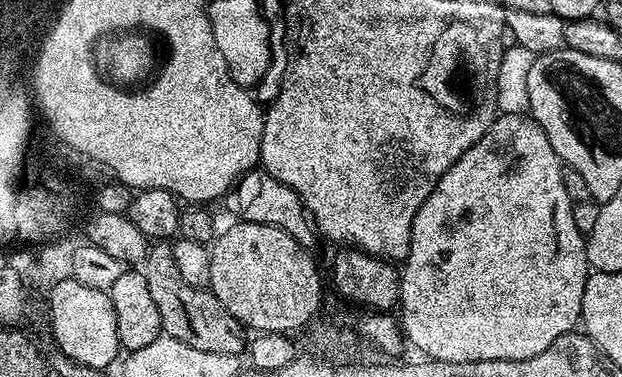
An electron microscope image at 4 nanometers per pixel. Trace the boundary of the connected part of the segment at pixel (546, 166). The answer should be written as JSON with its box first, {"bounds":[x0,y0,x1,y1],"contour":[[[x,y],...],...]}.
{"bounds":[398,114,590,361],"contour":[[[497,114],[496,120],[486,129],[486,133],[434,185],[434,193],[426,197],[422,209],[418,209],[418,217],[412,222],[410,233],[410,253],[403,260],[400,271],[400,302],[398,304],[399,322],[402,324],[402,335],[421,351],[421,356],[438,361],[494,361],[509,359],[522,361],[530,357],[538,357],[542,349],[550,349],[558,337],[577,330],[582,309],[582,293],[586,289],[586,281],[590,274],[588,266],[588,248],[586,235],[574,225],[572,216],[573,201],[566,193],[566,185],[562,185],[564,167],[560,158],[554,153],[554,145],[546,137],[531,114],[506,115]]]}

